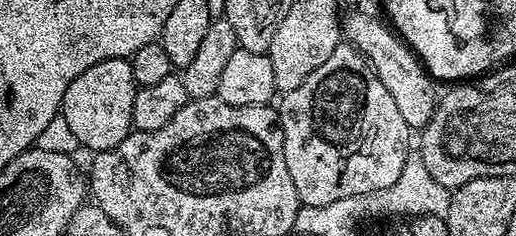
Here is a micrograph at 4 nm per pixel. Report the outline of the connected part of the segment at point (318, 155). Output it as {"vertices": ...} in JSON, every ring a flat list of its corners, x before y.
{"vertices":[[341,44,330,52,330,57,319,68,314,68,294,92,283,95,278,102,280,116,280,131,284,137,284,155,286,156,286,169,290,171,290,180,294,180,294,192,298,192,301,203,306,206,321,206,322,204,334,204,334,200,346,200,346,196,358,196,362,192,378,192,378,188,390,188,398,176,402,176,404,165,410,153,408,137,410,131,406,120,402,120,402,112,398,112,398,104,394,104,394,96,386,92,386,84,378,80,378,76,372,70,372,65,367,62,363,54,351,44]]}

